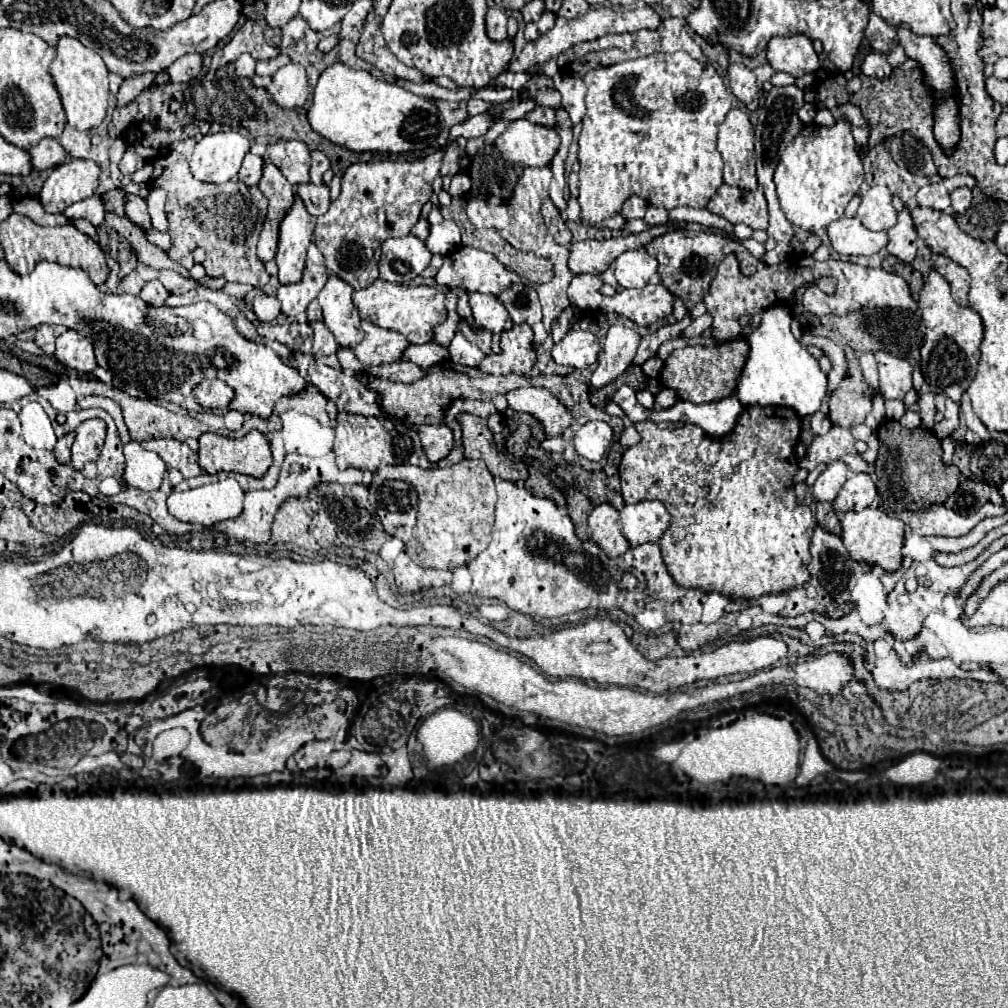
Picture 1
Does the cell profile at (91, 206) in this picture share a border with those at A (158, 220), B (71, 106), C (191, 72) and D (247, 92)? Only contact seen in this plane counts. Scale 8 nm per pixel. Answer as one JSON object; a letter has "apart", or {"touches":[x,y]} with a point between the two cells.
{"A":"apart","B":"apart","C":"apart","D":"apart"}

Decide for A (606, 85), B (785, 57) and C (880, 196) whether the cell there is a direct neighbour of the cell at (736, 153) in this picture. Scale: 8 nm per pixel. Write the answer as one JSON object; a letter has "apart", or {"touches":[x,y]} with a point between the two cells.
{"A":{"touches":[716,145]},"B":"apart","C":"apart"}

